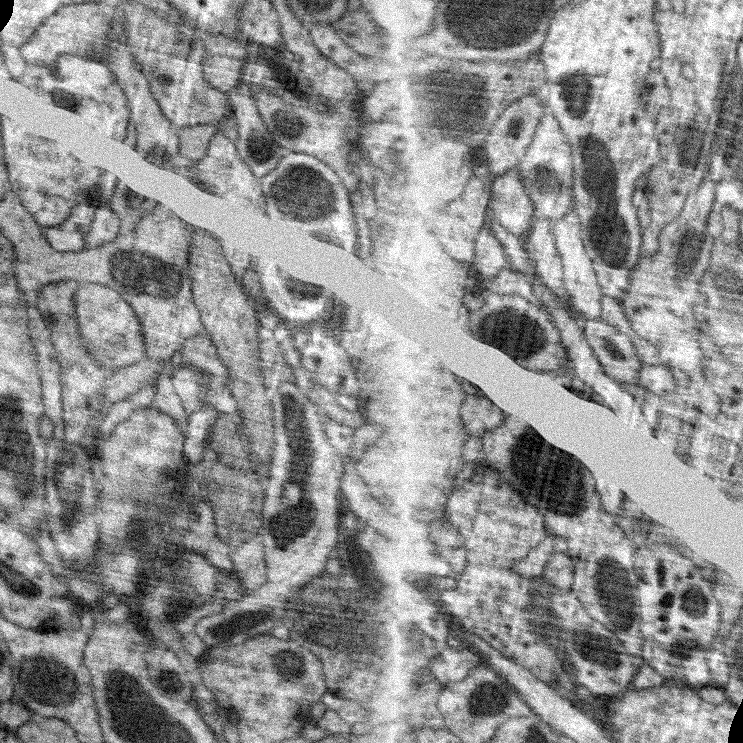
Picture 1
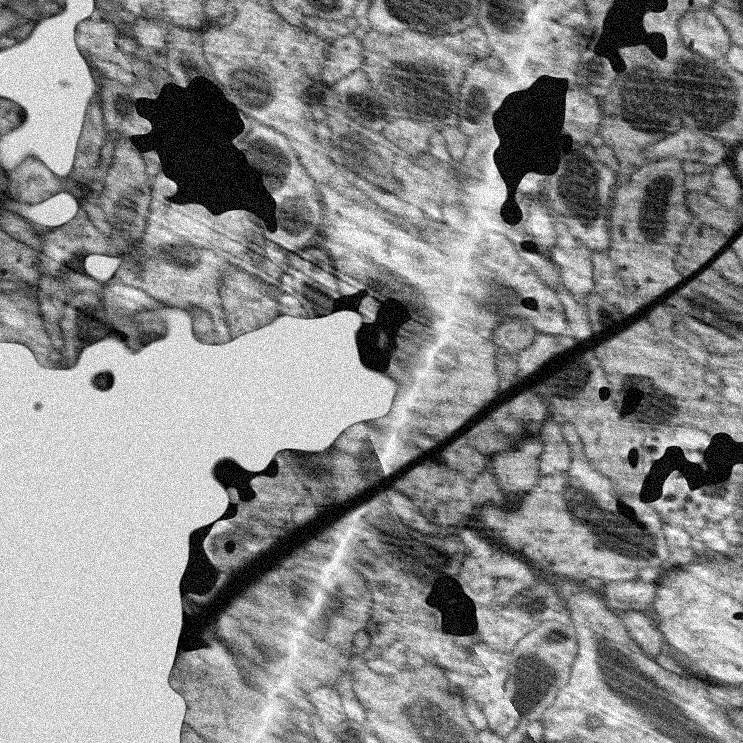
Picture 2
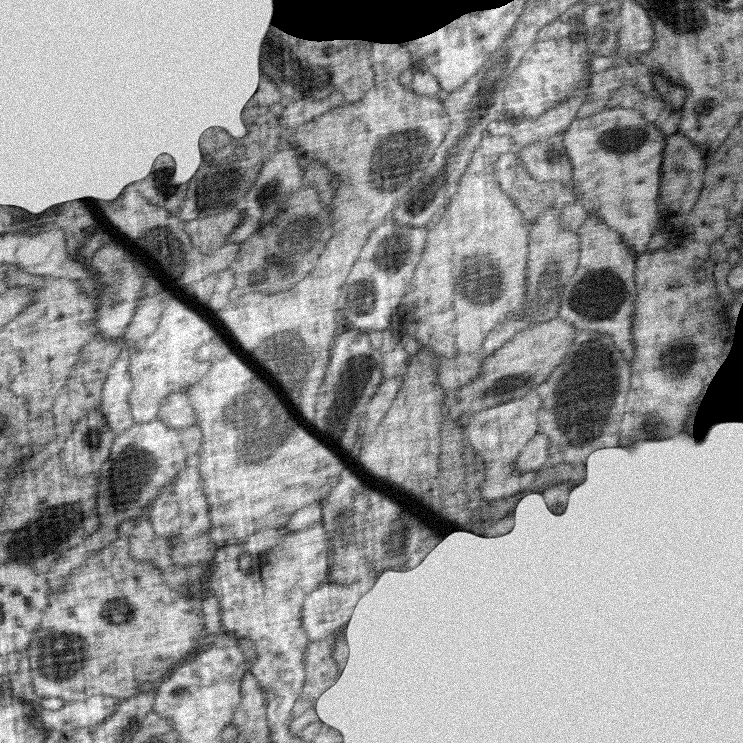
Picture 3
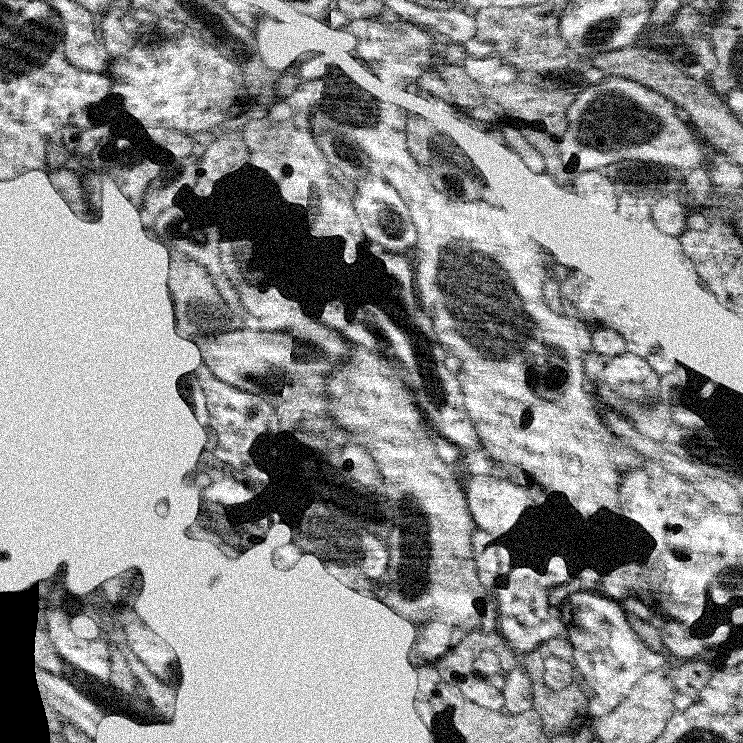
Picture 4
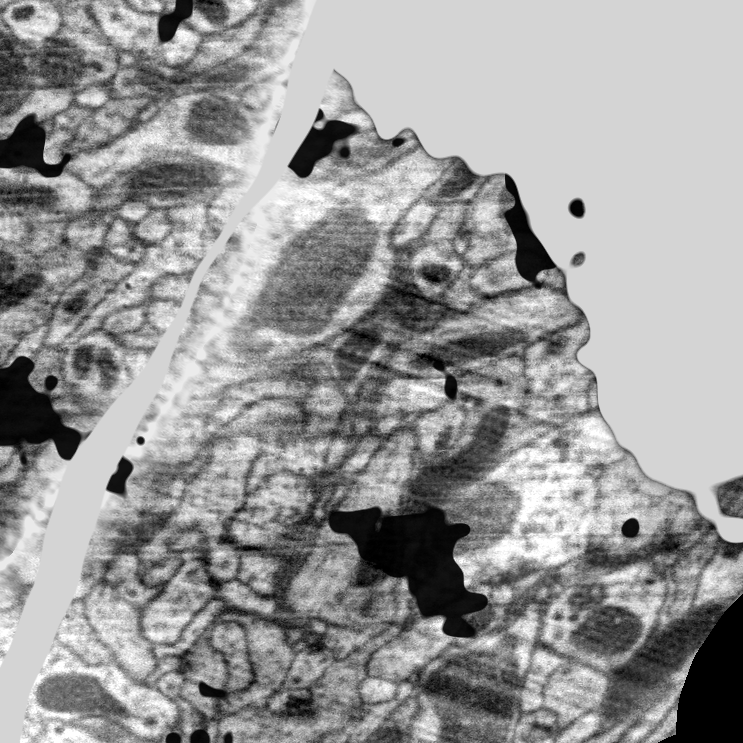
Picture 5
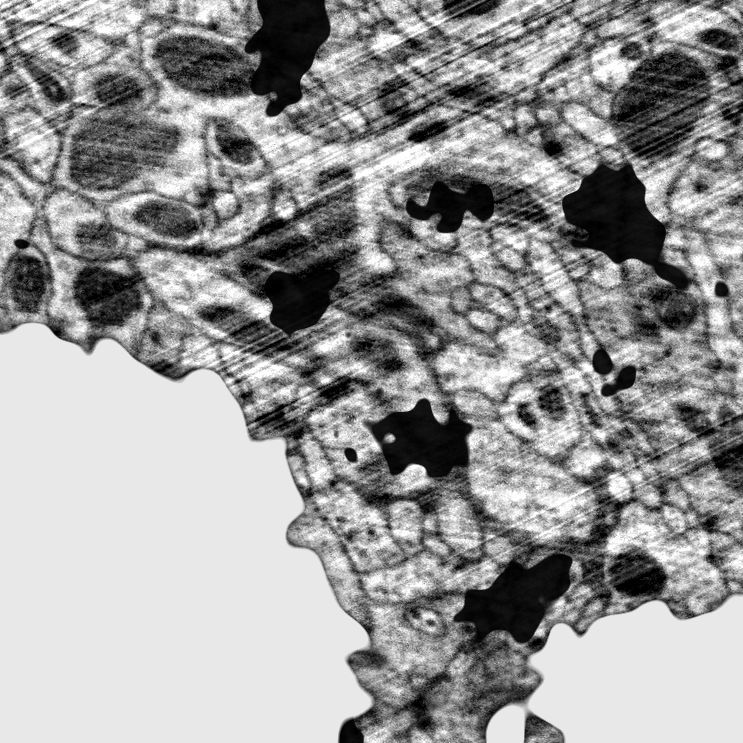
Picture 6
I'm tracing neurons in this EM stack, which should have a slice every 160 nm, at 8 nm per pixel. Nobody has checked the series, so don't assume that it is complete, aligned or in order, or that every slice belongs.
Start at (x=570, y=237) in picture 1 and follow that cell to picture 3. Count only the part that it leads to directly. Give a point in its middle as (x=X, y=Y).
(x=113, y=404)

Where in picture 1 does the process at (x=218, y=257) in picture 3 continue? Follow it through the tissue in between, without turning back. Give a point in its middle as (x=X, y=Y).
(x=547, y=167)

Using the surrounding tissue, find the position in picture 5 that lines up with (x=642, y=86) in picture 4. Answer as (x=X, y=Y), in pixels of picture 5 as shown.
(x=183, y=88)

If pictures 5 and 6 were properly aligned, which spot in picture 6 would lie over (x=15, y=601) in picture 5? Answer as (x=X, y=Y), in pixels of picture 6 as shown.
(x=575, y=615)

